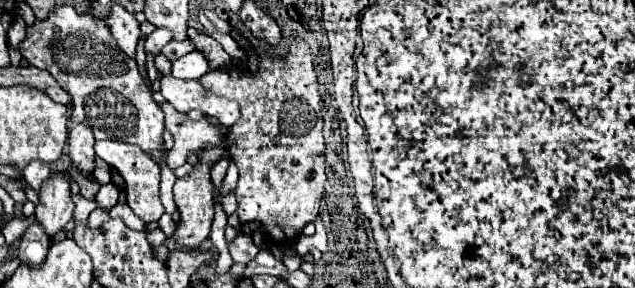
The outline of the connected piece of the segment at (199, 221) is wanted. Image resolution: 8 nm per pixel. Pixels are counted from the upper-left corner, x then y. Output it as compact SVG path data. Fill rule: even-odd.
M219 145L217 149L205 149L205 153L199 153L199 165L195 167L195 171L177 179L177 183L173 187L173 195L175 195L175 203L177 203L181 219L179 219L171 239L181 247L197 249L201 245L201 241L205 241L209 237L209 229L211 229L211 221L213 221L213 183L209 177L209 169L219 157L227 157L225 145Z

